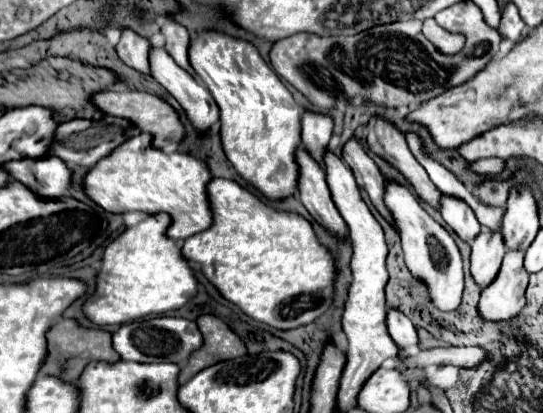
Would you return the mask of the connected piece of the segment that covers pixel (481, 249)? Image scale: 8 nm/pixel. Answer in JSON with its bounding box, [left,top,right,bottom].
[471,233,505,287]

